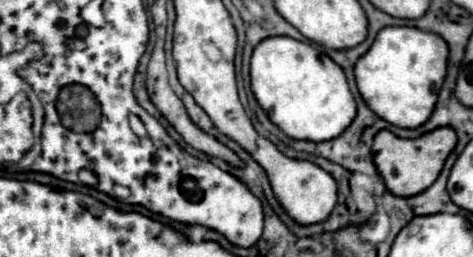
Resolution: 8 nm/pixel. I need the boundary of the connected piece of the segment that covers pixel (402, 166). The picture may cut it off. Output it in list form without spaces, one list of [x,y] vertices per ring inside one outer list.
[[[437,128],[433,132],[427,132],[419,138],[399,138],[389,130],[381,130],[375,136],[373,142],[373,158],[377,164],[377,170],[381,178],[385,180],[385,186],[395,194],[395,196],[415,196],[427,190],[437,176],[441,174],[447,156],[457,144],[457,134],[453,128]]]

